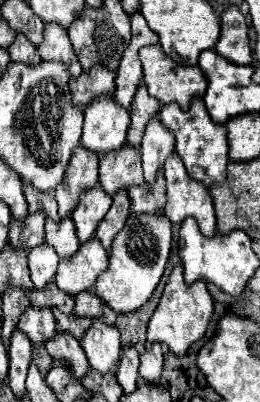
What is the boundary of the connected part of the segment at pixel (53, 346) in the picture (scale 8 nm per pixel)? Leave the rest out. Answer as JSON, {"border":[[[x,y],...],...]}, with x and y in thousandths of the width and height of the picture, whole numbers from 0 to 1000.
{"border":[[[223,826],[169,861],[208,896],[246,896],[262,905],[262,915],[277,920],[277,930],[292,930],[300,940],[323,940],[323,930],[346,920],[323,871],[308,866],[308,851],[277,831]]]}

